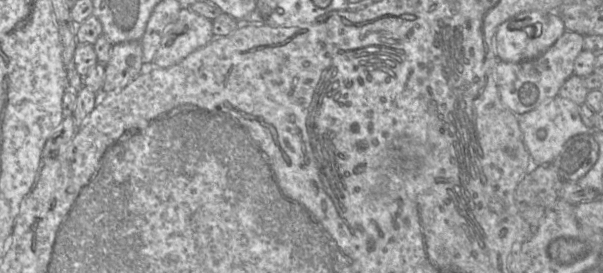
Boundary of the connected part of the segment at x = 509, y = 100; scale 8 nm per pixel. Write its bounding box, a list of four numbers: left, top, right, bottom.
[496,32,584,114]

